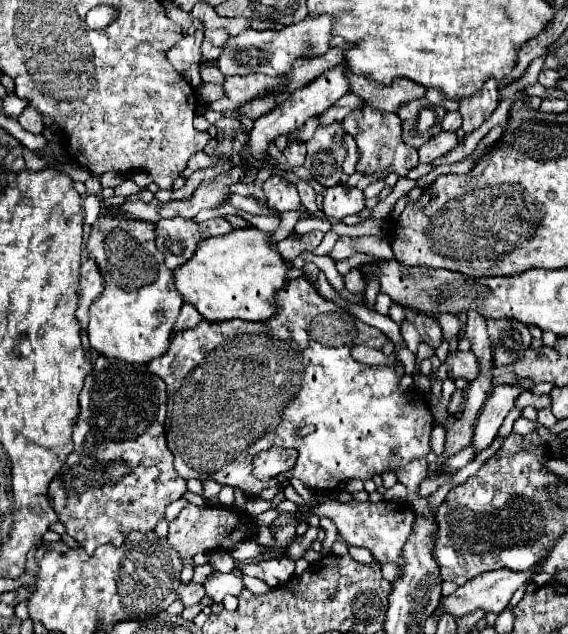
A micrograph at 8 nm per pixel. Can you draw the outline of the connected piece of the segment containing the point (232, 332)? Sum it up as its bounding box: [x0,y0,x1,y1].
[147,277,433,497]

